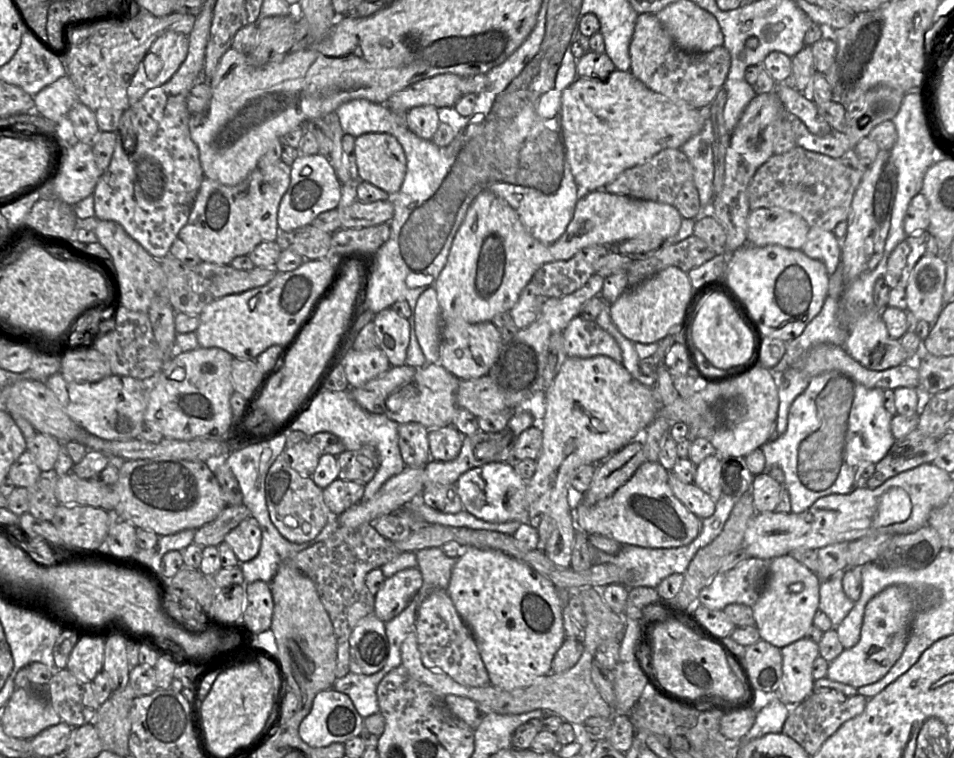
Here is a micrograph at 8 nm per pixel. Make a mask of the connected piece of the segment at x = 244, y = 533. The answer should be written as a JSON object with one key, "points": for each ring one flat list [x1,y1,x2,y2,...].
{"points":[[252,516,241,521,224,538,240,563,255,558,260,550,261,529]]}

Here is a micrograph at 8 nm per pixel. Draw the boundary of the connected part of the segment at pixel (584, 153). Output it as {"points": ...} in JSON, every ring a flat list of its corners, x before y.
{"points":[[617,69,613,71,606,79,582,78,578,76,576,80,563,91,561,96,561,126,567,149,568,162,575,182,578,188,583,192,604,190,604,187,607,184,614,181,628,168,645,163,664,149,680,149,683,144,685,144,690,138,697,135,702,130,705,120,708,118,708,108,696,109,682,103,674,102,667,97,647,88,630,71,620,71]]}

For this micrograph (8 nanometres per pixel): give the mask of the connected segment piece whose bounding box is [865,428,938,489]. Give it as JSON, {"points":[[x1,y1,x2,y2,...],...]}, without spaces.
{"points":[[918,428,895,440,887,454,875,466,865,485,871,489,886,480,921,464,932,463,937,456,938,439,923,434]]}

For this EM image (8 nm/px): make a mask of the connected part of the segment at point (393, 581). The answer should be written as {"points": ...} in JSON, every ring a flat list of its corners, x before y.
{"points":[[418,567,407,568,386,578,375,595,374,614,384,623,399,615,415,597,423,584]]}

